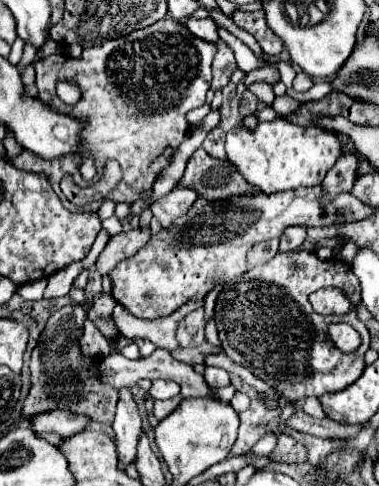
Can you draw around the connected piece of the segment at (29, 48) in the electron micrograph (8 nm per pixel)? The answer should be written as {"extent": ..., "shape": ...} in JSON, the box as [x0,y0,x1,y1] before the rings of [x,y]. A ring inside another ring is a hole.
{"extent":[17,43,37,75],"shape":[[[27,43],[27,45],[25,45],[25,53],[23,53],[23,61],[17,65],[19,75],[23,75],[25,69],[27,69],[29,65],[33,65],[35,61],[37,61],[37,59],[35,59],[35,47],[33,47],[31,43]]]}

